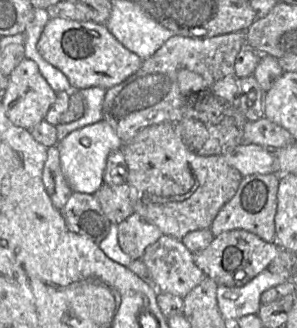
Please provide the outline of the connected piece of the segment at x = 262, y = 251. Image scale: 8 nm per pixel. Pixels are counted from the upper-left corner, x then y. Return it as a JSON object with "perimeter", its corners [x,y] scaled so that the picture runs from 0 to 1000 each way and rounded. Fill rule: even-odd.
{"perimeter":[[[778,701],[721,723],[697,756],[650,774],[660,811],[731,869],[811,875],[899,823],[943,756],[936,741],[902,741],[835,704]]]}

